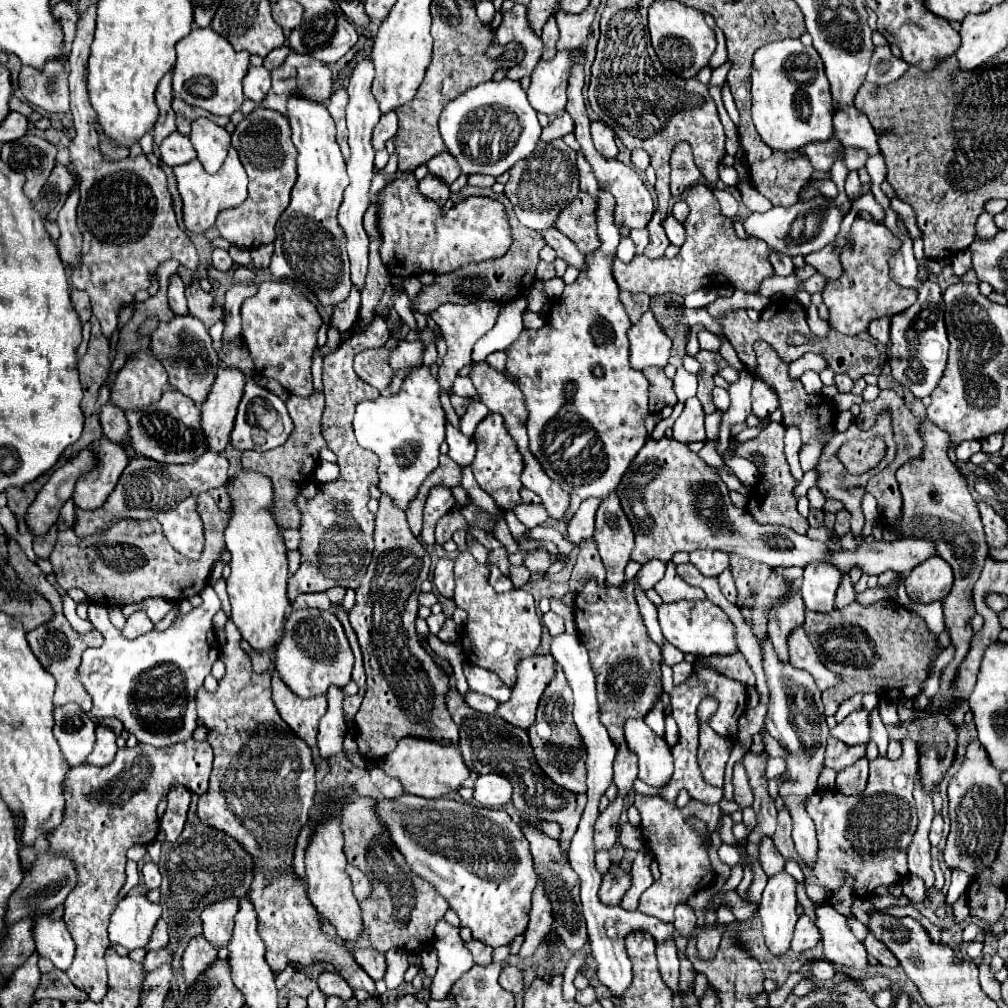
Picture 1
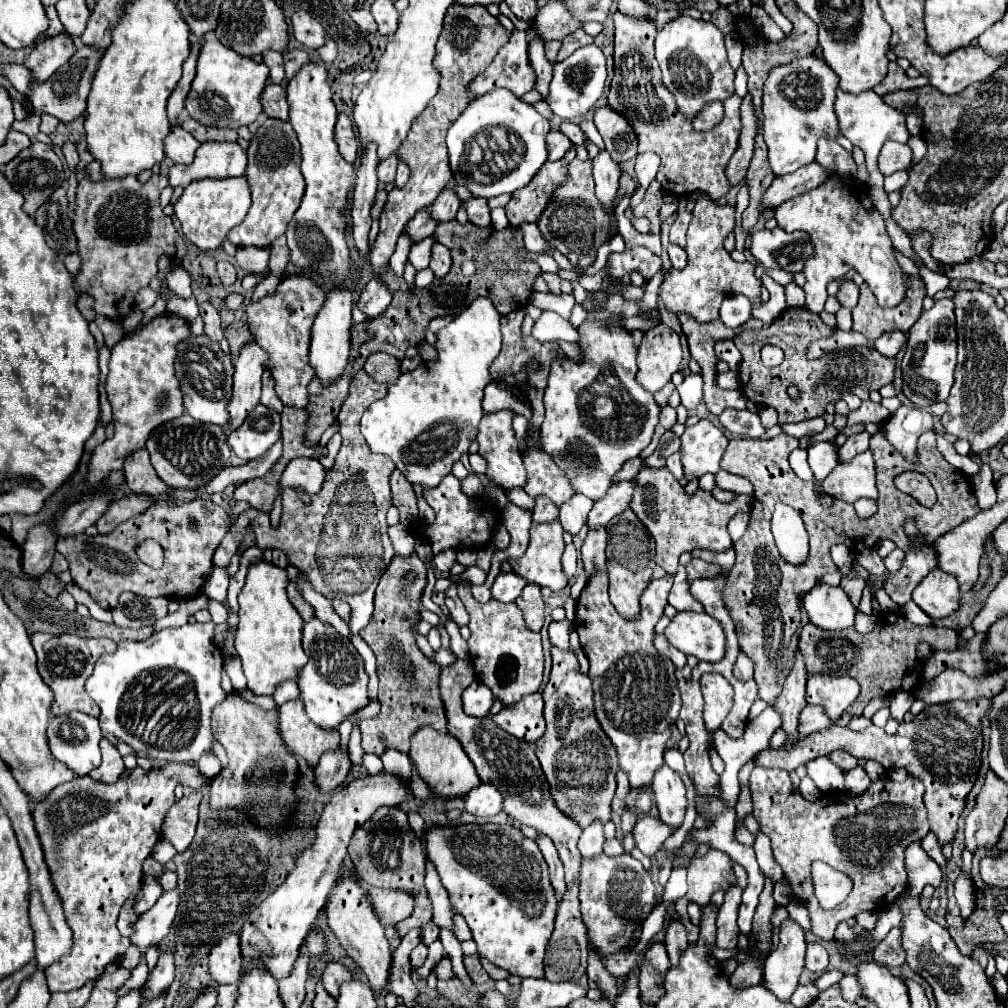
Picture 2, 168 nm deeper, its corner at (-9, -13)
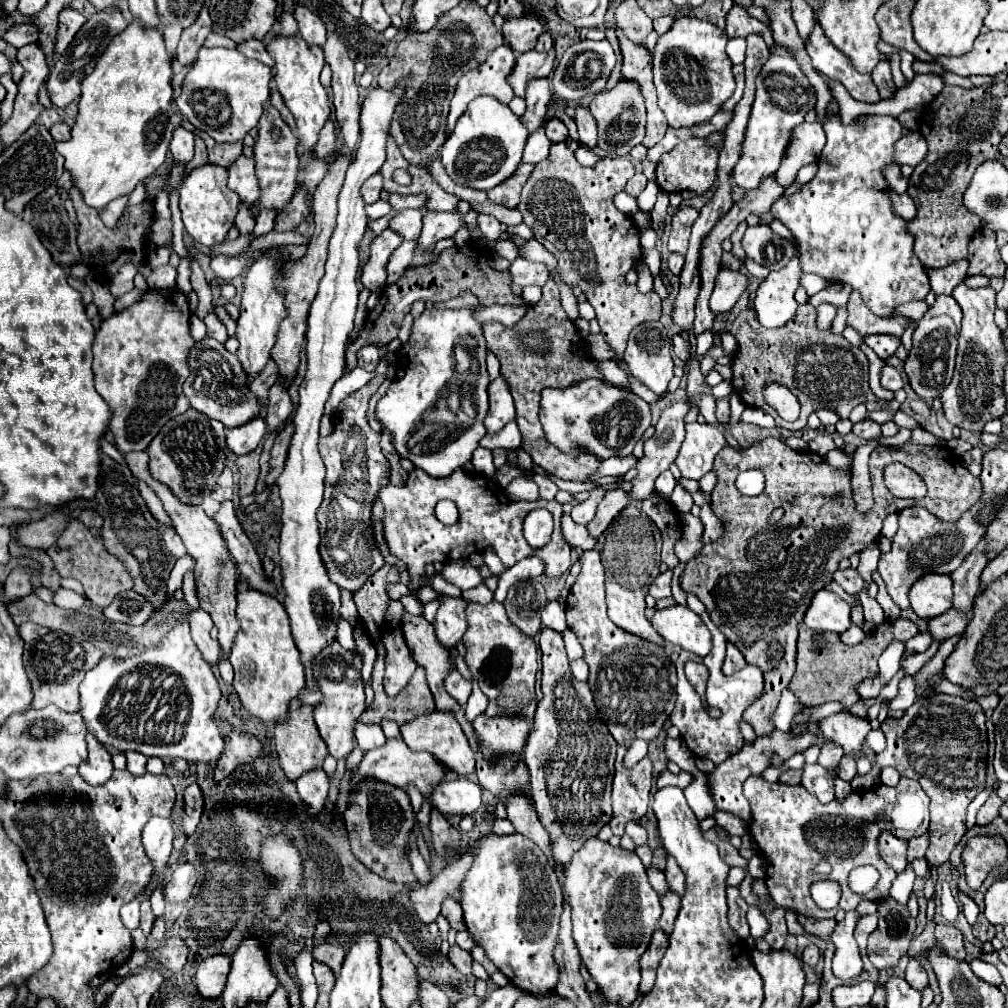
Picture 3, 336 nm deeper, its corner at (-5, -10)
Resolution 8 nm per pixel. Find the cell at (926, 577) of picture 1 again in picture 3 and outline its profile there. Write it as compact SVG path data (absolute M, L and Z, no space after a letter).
M928 574L910 588L912 610L920 618L934 618L952 608L952 580L944 574Z

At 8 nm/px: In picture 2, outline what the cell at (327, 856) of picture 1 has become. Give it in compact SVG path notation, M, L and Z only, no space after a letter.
M348 873L342 879L338 879L336 887L332 889L328 901L326 901L326 919L328 919L328 927L334 931L336 939L340 941L340 945L346 949L348 957L366 973L372 989L376 993L388 993L384 983L388 979L388 963L390 963L390 945L384 939L384 927L380 925L380 921L376 919L366 889L362 889L356 879Z

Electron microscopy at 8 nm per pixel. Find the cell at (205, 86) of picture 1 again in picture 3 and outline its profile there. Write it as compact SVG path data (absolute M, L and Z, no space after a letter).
M200 48L198 60L182 82L182 94L176 106L192 126L216 142L242 142L244 136L256 128L264 112L270 96L270 80L272 70L266 64L250 60L234 48Z

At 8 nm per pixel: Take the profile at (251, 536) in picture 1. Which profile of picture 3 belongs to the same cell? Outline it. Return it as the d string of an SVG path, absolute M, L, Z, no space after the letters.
M244 590L238 594L236 616L240 620L240 632L230 654L234 666L234 690L242 706L262 720L264 724L278 724L288 720L288 706L304 688L304 666L300 664L300 652L292 640L288 614L278 598L256 590Z

